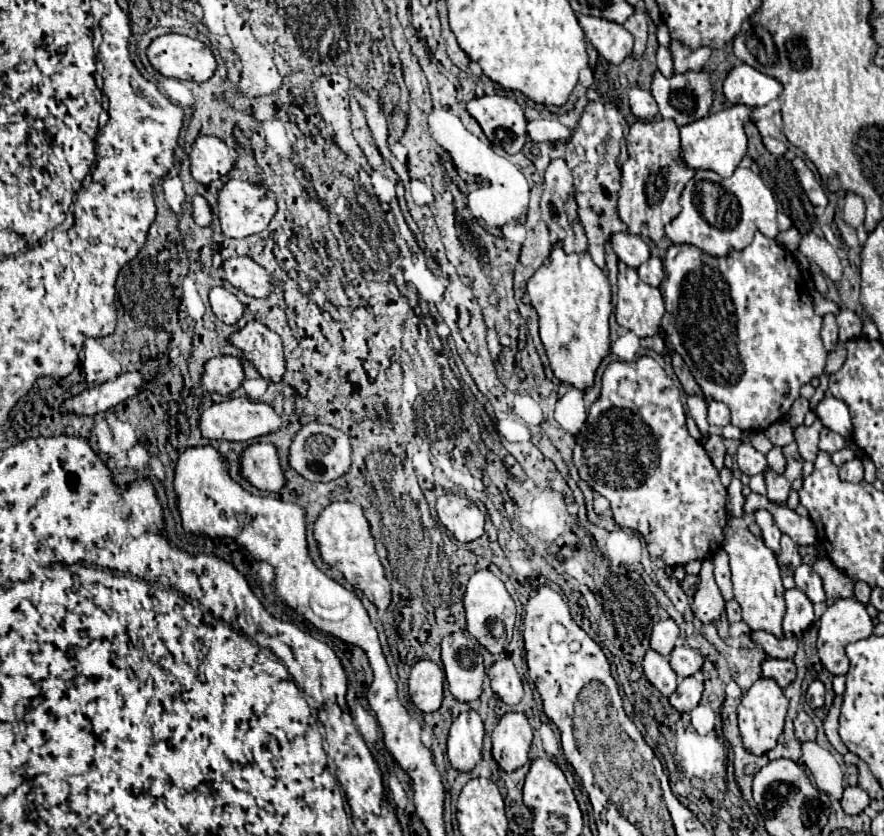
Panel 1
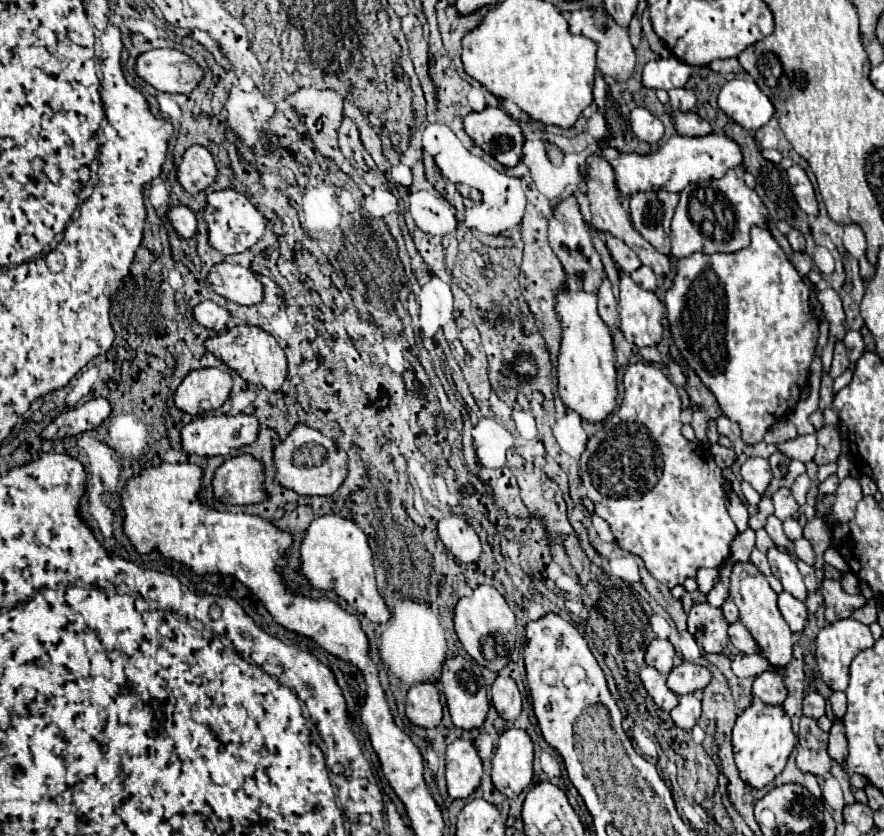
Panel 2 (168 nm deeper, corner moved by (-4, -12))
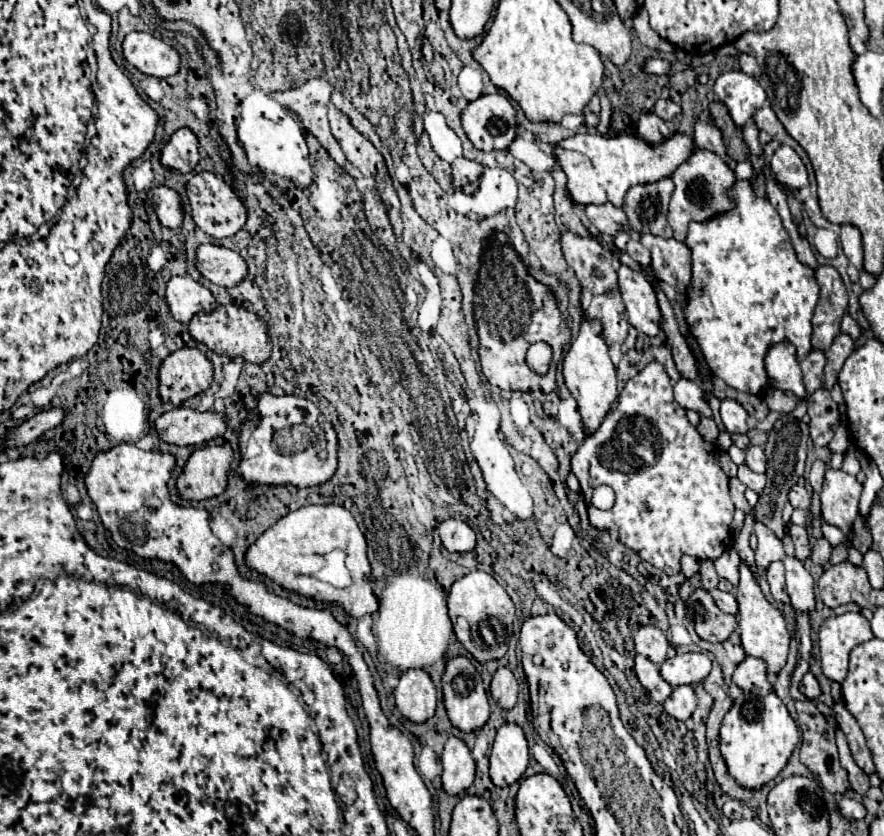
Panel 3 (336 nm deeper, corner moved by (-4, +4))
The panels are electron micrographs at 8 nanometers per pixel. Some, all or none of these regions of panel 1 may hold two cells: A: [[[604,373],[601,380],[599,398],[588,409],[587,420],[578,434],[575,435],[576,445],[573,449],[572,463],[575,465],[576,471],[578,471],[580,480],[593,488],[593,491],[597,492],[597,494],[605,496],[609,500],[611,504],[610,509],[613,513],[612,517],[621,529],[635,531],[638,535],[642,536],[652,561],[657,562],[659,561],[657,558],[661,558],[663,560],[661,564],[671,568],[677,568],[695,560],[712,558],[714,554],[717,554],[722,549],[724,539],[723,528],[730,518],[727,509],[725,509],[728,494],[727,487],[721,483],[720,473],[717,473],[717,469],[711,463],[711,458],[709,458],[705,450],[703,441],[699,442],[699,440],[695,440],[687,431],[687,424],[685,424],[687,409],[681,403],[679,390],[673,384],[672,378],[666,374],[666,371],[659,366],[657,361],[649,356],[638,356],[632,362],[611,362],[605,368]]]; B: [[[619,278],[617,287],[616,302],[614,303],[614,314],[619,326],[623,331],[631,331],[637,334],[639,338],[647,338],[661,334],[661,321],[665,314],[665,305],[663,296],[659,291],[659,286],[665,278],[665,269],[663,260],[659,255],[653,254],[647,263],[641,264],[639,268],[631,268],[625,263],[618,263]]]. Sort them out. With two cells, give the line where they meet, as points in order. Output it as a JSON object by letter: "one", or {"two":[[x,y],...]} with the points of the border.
{"A":"one","B":{"two":[[636,268],[639,277],[643,281],[658,287]]}}

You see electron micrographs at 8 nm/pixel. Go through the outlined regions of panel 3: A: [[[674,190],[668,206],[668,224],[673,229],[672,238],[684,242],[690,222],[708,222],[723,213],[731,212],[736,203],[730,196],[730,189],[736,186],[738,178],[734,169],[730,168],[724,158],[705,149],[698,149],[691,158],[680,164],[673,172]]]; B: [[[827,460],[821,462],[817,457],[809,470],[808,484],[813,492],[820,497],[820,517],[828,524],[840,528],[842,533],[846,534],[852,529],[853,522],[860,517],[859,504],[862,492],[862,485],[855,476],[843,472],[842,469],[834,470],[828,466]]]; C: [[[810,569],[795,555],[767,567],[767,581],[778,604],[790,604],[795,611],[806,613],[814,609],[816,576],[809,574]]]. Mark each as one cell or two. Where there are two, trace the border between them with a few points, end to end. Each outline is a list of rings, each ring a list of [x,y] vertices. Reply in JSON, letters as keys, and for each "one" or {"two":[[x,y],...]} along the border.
{"A":"one","B":{"two":[[828,466],[824,472],[819,495]]},"C":{"two":[[783,561],[785,586],[787,595],[790,598],[790,605]]}}

